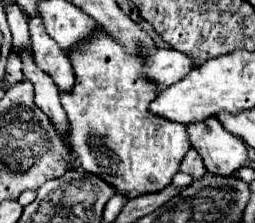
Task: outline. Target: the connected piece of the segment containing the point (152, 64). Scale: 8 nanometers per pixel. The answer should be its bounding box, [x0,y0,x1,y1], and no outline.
[143,47,195,87]

